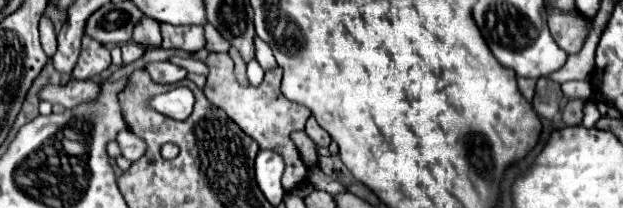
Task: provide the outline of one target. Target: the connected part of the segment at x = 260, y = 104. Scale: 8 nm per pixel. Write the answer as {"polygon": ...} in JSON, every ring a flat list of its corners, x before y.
{"polygon":[[212,52,206,60,208,68,210,68,210,74,208,74,208,80,206,80,206,86,204,86,204,94,206,98,222,108,250,138,254,138,260,148,268,148,268,150,276,150,278,154,282,154,284,162,286,162,286,170,284,170,284,176,282,176,282,188,286,192,298,188,298,186,304,186,308,184,308,166,304,164,304,160,300,158,298,154,298,148,294,146,290,134,292,132,298,132,298,130,304,130,304,124,310,116,310,110,302,104,296,104,296,102,290,102,288,98,284,98,284,94,280,92,280,80,282,80,282,68,272,68,266,72,264,80,260,86,242,86,238,80,236,80,236,74,234,74,234,62,228,54,216,54]]}

